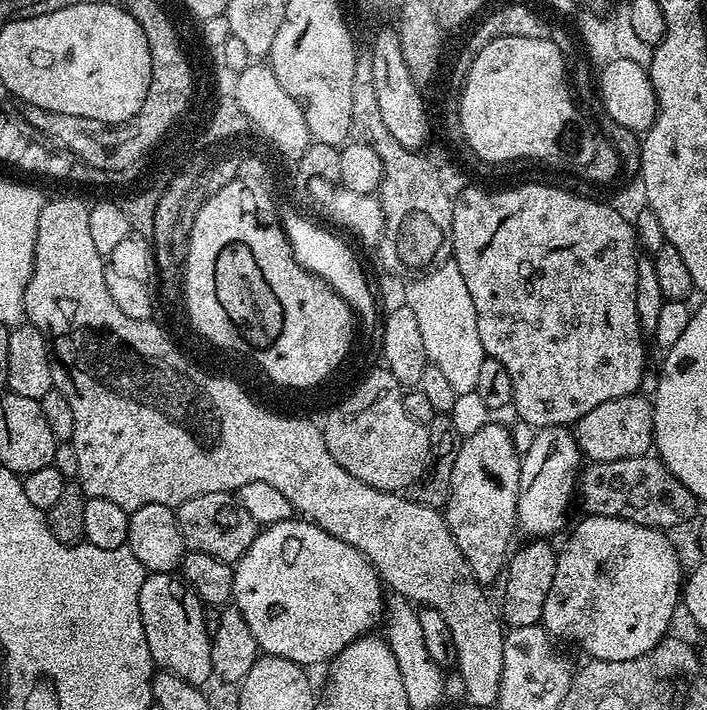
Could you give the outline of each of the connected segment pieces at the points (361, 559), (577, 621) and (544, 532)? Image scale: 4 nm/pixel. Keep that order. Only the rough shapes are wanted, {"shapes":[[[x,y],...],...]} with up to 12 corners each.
{"shapes":[[[310,520],[261,527],[232,600],[261,653],[324,666],[386,608]],[[583,517],[542,627],[593,660],[669,635],[680,560],[658,528]],[[567,427],[542,428],[520,461],[516,522],[563,530],[582,453]]]}

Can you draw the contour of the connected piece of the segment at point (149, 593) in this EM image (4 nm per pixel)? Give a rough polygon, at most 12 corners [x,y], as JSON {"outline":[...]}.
{"outline":[[147,573],[138,594],[153,665],[213,679],[212,638],[192,587]]}

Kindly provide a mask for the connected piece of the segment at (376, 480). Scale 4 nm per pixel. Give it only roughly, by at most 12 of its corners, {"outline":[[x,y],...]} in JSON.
{"outline":[[384,366],[322,420],[342,470],[400,494],[432,454]]}

